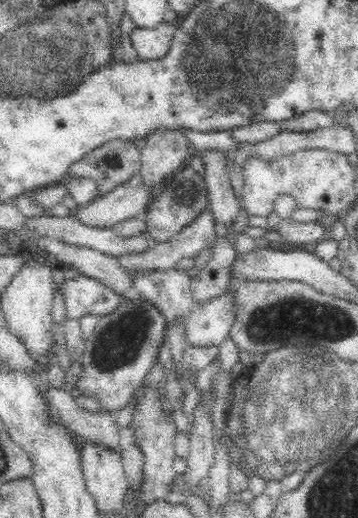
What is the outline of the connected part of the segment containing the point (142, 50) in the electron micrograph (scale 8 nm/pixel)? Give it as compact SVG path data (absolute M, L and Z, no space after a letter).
M161 22L156 28L135 27L131 43L139 60L161 59L169 49L176 27L171 22Z

